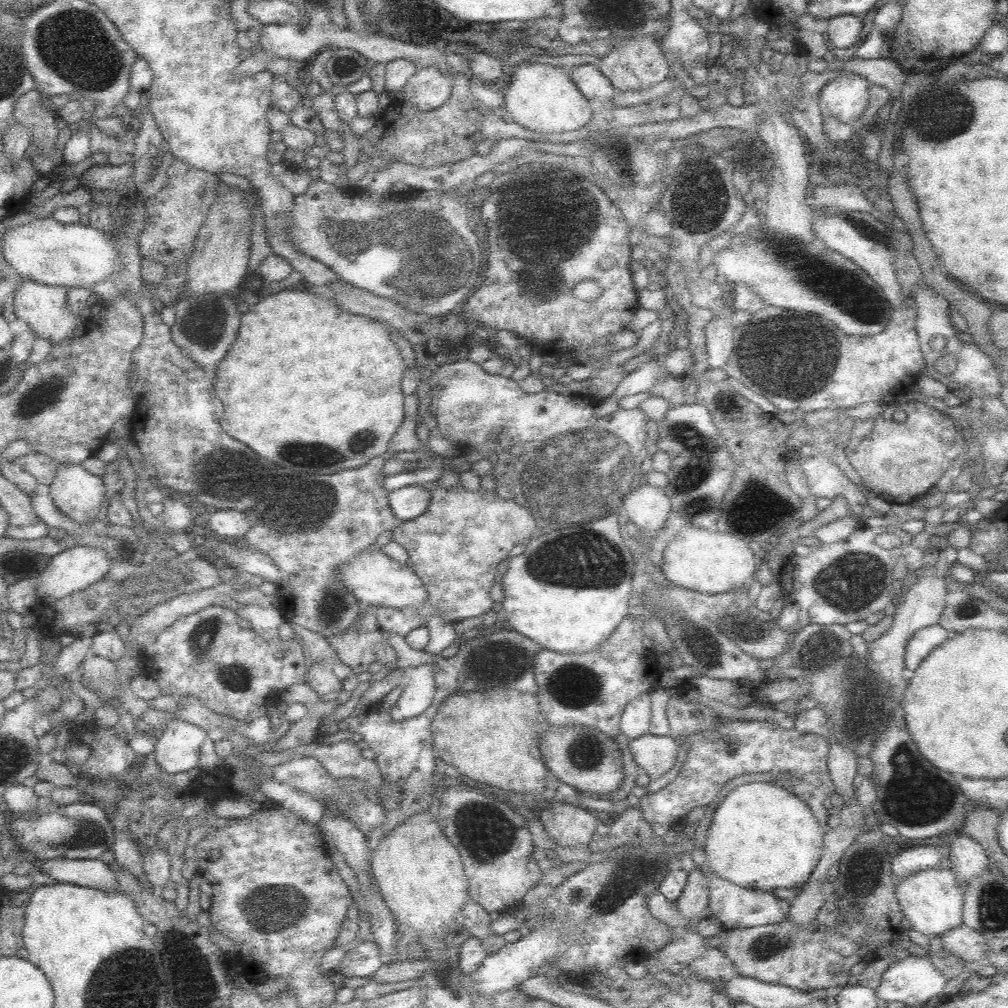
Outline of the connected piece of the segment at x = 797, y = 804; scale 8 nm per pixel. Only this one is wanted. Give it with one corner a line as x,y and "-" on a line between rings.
754,782
736,786
726,797
719,799
713,815
705,840
705,860
716,879
727,880
742,888
772,893
776,888
802,886
820,860
824,836
821,824
806,802
780,784
774,786
766,782

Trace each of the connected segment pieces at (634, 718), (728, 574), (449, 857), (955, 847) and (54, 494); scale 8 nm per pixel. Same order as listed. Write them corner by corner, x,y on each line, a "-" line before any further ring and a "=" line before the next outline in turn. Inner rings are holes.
648,692
627,702
624,712
621,714
619,730
631,740
648,733
650,723
651,696
=
686,524
666,546
663,552
662,568
666,582
687,590
698,590
706,594
722,594
734,590
742,583
747,584
754,579
758,570
753,550
748,548
748,542
738,540
730,534
720,534
709,528
701,528
=
417,812
387,832
371,852
369,868
379,896
383,898
392,916
398,918
400,923
416,929
416,933
426,939
436,935
452,934
457,930
453,918
469,897
469,882
458,849
450,843
442,832
441,824
432,818
432,814
=
959,829
954,831
952,836
952,852
949,856
951,869
966,886
980,871
990,867
989,858
975,837
961,834
=
60,463
49,495
60,512
78,524
92,524
107,491
102,478
90,473
82,463

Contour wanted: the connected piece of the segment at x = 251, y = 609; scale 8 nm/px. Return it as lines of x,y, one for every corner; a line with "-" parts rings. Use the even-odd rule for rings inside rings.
243,604
243,608
238,610
240,616
248,619
254,632
264,640
280,640
280,626
284,624
286,618
277,608
262,608
257,604

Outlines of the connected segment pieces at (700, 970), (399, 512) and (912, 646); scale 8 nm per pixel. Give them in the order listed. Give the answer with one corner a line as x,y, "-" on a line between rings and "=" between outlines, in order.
720,948
706,950
700,958
685,966
686,972
702,975
717,983
726,982
740,976
736,965
731,964
730,959
=
408,485
389,491
390,508
400,522
416,518
426,510
431,499
431,491
422,485
=
936,623
917,630
908,639
904,653
904,682
909,682
924,657
938,644
948,638
947,630

